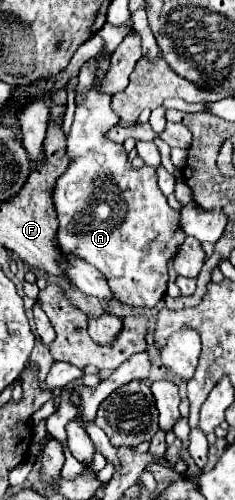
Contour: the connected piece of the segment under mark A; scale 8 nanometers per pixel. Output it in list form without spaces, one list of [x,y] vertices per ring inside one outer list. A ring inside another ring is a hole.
[[[108,56],[98,58],[90,90],[76,96],[74,122],[68,134],[72,162],[56,180],[54,190],[54,208],[60,224],[58,244],[98,268],[116,300],[128,306],[152,308],[166,294],[168,260],[174,258],[186,234],[180,228],[180,212],[168,206],[158,188],[154,168],[132,168],[124,146],[104,136],[120,122],[110,106],[112,96],[98,92],[108,60]],[[102,202],[106,206],[100,206]]]

